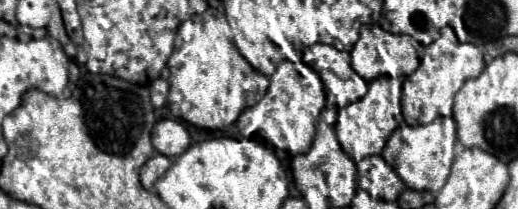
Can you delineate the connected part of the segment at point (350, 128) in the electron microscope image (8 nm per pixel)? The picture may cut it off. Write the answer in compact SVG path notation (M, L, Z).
M381 76L369 82L369 90L367 94L341 108L337 114L337 124L335 124L335 132L337 132L337 140L341 144L341 148L345 150L345 154L353 160L359 162L365 156L373 156L373 154L381 154L385 148L387 138L391 136L391 132L397 126L417 126L419 122L413 118L405 118L403 116L403 108L401 108L401 96L403 96L403 80L405 78L387 78Z

